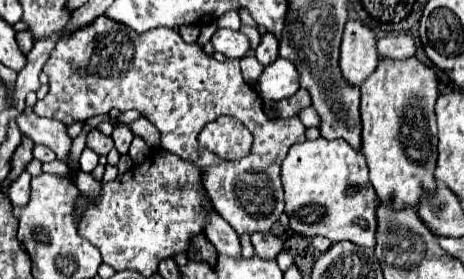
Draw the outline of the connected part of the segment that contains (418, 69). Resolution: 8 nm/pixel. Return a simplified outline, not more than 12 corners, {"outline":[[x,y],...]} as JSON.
{"outline":[[416,56],[362,82],[362,154],[382,202],[434,188],[438,78]]}

